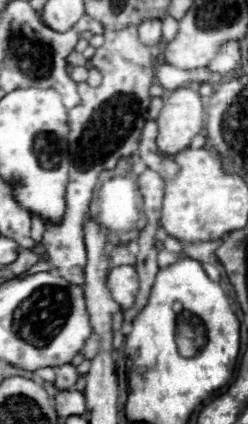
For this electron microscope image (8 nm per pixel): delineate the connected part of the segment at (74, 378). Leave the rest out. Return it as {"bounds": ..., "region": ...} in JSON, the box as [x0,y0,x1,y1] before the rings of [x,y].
{"bounds":[54,364,80,390],"region":[[[64,364],[64,366],[56,368],[56,382],[54,382],[54,386],[58,390],[70,390],[78,382],[78,378],[80,378],[80,374],[78,374],[76,366]]]}

